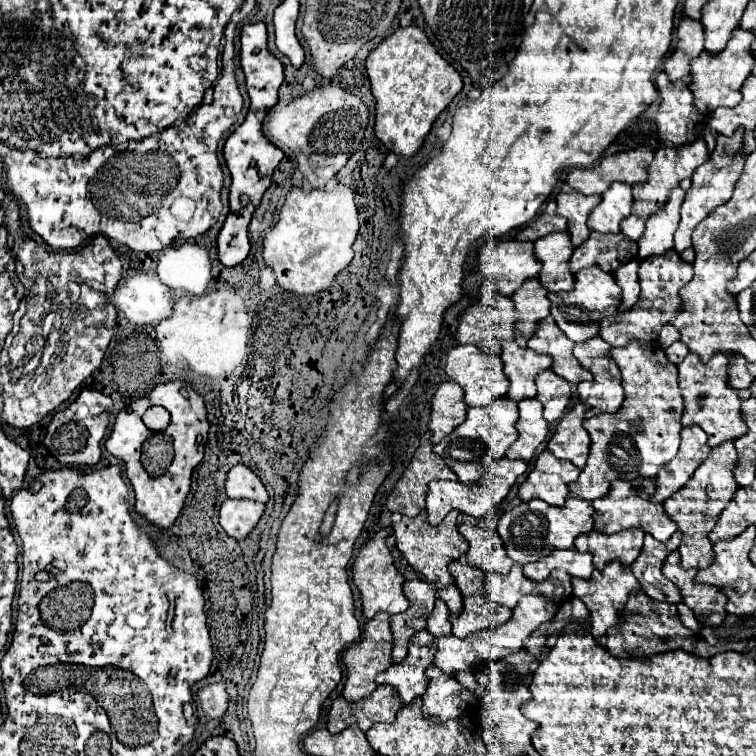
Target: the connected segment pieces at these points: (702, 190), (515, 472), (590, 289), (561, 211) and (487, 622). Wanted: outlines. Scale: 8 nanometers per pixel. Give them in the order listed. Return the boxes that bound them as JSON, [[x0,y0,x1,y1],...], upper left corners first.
[[675,136,745,252],[427,458,527,526],[547,266,619,342],[557,192,599,246],[449,560,511,638]]

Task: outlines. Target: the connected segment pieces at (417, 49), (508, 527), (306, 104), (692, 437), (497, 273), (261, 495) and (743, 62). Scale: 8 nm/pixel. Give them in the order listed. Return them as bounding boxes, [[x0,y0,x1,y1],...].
[[365,26,461,158],[497,498,593,566],[267,86,369,188],[651,428,711,504],[477,239,539,296],[227,464,269,502],[689,28,755,114]]

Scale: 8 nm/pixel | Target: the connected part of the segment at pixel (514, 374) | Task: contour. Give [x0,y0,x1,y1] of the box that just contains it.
[501,342,551,402]

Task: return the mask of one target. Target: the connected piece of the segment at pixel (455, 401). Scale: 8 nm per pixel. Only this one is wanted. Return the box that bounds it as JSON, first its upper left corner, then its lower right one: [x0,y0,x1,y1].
[429,382,467,444]

